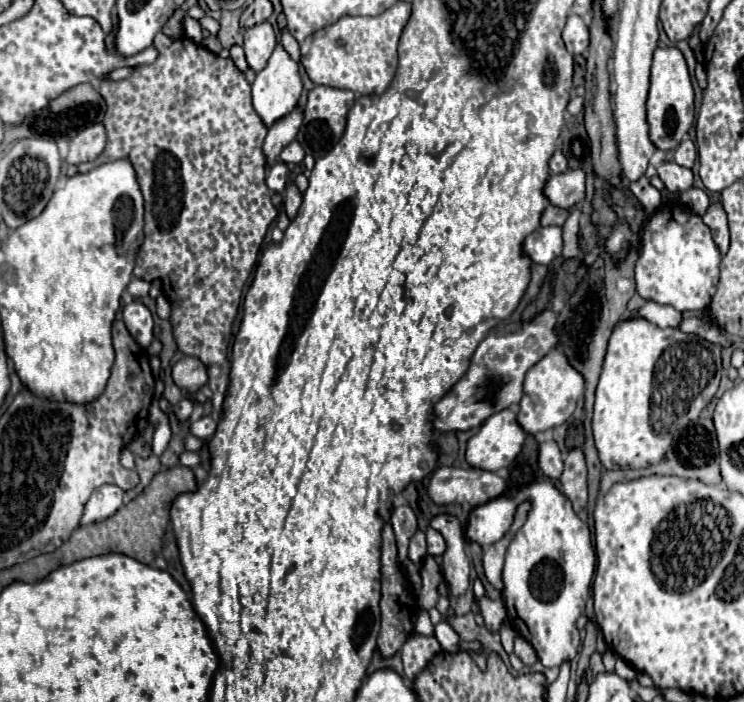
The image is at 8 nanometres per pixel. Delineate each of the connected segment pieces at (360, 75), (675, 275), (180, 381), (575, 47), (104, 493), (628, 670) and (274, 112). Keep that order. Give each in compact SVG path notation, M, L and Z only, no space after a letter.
M395 3L377 17L343 17L301 43L301 65L315 85L381 95L397 71L397 43L411 17L411 3Z
M663 205L643 225L639 261L635 265L637 293L661 305L671 305L677 311L705 309L717 289L721 255L711 239L703 219L685 213L681 205Z
M183 357L173 367L175 385L189 391L191 395L195 395L207 383L207 379L209 379L207 369L197 357Z
M579 15L567 17L565 29L563 29L563 41L567 45L567 51L573 55L581 55L589 47L589 29Z
M103 485L99 489L93 491L93 495L89 497L83 517L81 517L81 525L93 525L93 523L101 523L107 517L115 515L115 511L123 505L123 491L115 485Z
M617 657L617 667L615 667L615 671L625 679L625 681L637 681L637 673L635 673L635 669L633 667L629 667L621 657Z
M277 45L267 67L257 73L257 79L253 83L253 107L255 107L257 115L261 117L261 121L267 127L273 127L273 123L283 119L297 107L301 89L303 89L303 85L301 85L301 77L299 77L299 63L293 61L281 45Z

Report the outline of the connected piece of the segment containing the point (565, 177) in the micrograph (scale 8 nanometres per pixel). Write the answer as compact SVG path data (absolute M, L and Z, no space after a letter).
M573 169L561 175L551 175L545 183L543 195L555 207L575 207L585 199L585 173L581 169Z

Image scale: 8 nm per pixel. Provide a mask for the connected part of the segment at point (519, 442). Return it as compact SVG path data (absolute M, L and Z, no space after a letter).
M511 409L491 415L467 443L467 461L477 469L509 467L525 441L525 431Z

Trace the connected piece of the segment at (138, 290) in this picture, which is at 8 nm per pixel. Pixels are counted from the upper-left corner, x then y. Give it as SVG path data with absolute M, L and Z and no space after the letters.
M133 277L133 279L131 279L131 283L129 283L129 287L127 287L127 291L129 291L135 299L141 299L141 297L149 295L149 287L151 287L151 285L149 285L147 281Z

